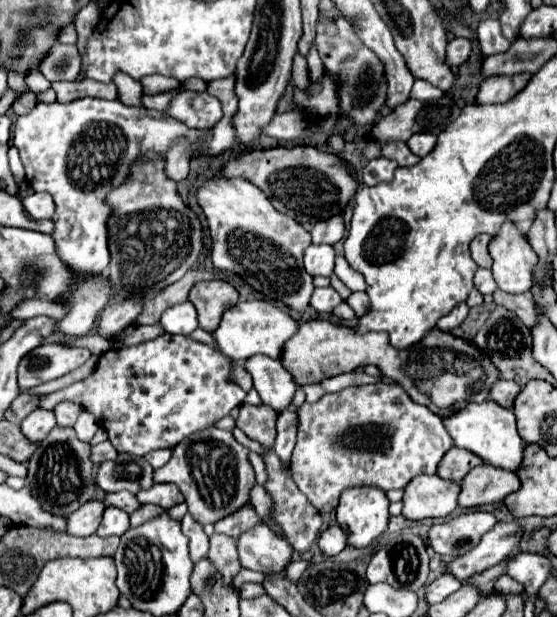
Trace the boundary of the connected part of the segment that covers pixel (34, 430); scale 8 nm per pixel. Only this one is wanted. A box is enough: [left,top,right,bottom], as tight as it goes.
[21,408,55,440]

